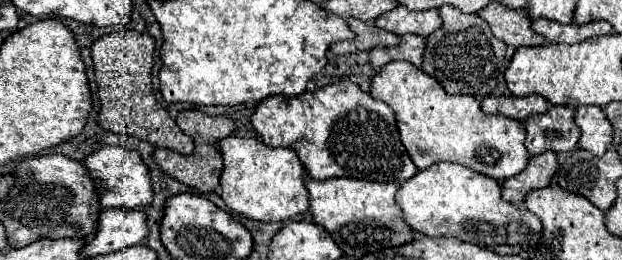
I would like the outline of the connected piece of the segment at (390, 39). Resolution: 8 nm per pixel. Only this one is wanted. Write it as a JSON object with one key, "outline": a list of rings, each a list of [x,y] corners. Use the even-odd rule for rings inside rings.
{"outline":[[[348,18],[348,26],[352,32],[356,32],[356,38],[352,42],[336,42],[330,46],[332,54],[348,54],[348,52],[362,52],[372,50],[374,46],[396,46],[400,42],[398,36],[386,30],[376,30],[372,22],[360,22],[354,18]]]}

